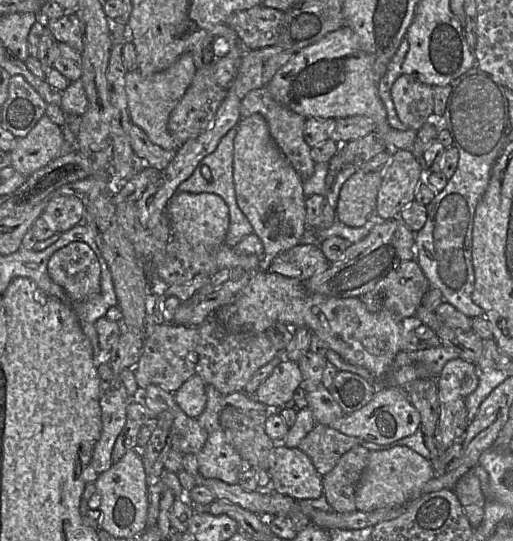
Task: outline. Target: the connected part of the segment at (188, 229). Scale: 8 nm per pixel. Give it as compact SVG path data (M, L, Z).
M175 193L168 201L165 214L168 217L171 236L183 237L191 245L221 246L229 228L229 208L224 199L213 193Z

